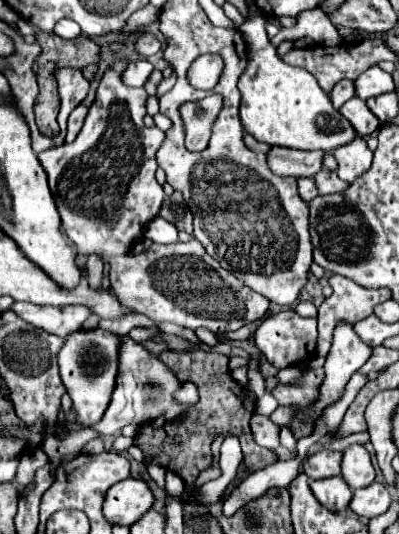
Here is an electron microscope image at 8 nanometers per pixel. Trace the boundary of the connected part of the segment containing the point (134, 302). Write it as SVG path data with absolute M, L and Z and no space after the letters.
M118 57L110 63L74 143L64 143L38 155L62 217L60 229L68 241L76 245L80 257L90 253L100 253L104 257L110 265L112 289L124 307L144 313L154 323L168 321L192 331L206 327L212 333L236 331L264 317L270 301L238 281L232 271L222 269L196 239L190 239L194 243L182 243L182 259L157 261L158 258L151 258L178 253L178 243L154 243L144 251L146 255L128 255L130 247L140 241L144 225L158 215L164 199L162 185L154 177L158 167L154 153L162 145L164 133L144 127L142 117L146 115L148 95L146 89L130 89L122 83L126 67L126 57Z

